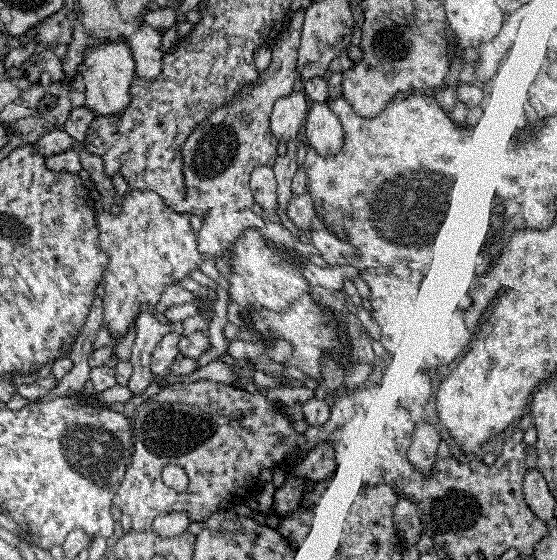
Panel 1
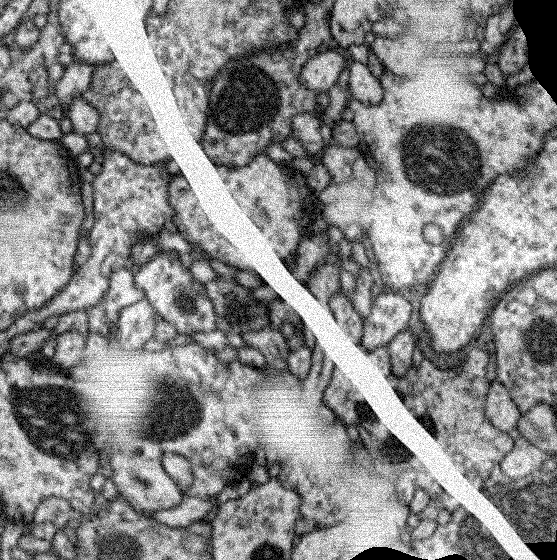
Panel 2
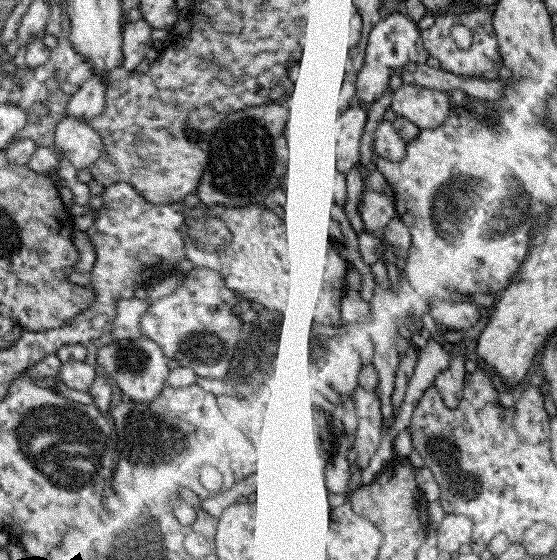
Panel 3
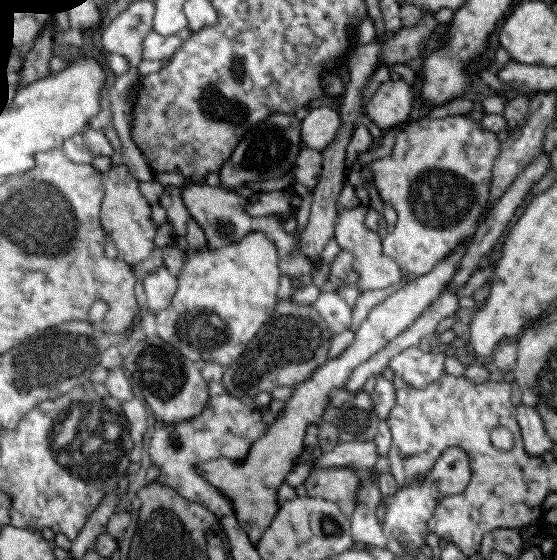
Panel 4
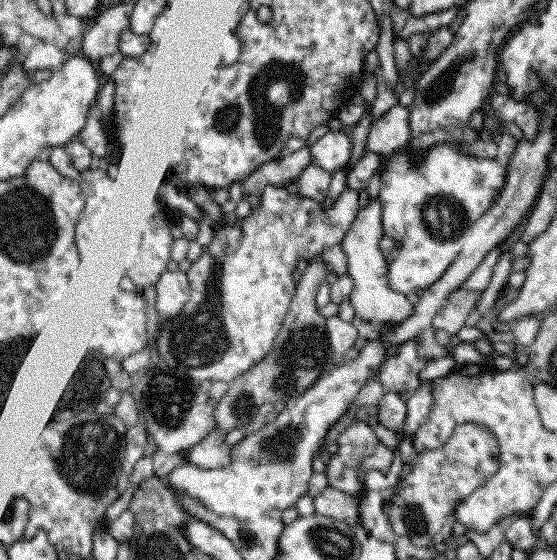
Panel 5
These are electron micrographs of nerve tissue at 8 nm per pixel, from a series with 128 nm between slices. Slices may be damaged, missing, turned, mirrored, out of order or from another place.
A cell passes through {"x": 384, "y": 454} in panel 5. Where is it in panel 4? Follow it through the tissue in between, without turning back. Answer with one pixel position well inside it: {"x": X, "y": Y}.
{"x": 349, "y": 455}

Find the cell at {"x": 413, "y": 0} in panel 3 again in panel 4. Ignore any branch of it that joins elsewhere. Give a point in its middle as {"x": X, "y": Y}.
{"x": 410, "y": 15}

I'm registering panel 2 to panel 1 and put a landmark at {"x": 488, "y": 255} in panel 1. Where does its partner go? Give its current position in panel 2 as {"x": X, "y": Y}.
{"x": 473, "y": 197}

